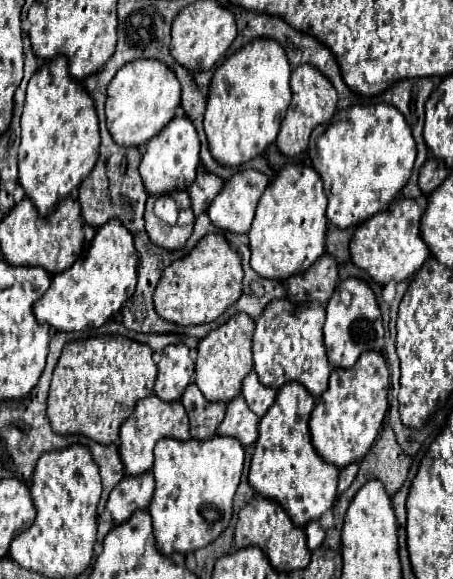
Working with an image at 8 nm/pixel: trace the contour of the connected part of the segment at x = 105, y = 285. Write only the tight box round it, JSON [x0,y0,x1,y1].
[34,219,138,331]

